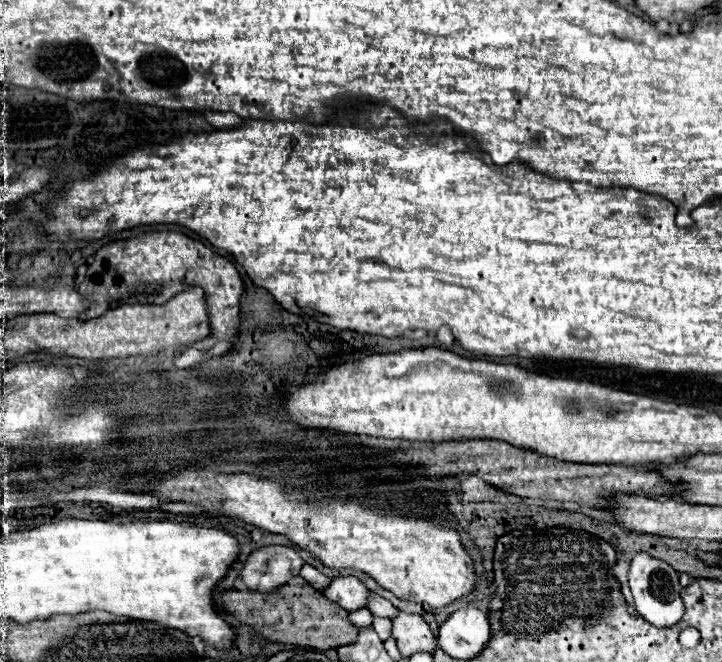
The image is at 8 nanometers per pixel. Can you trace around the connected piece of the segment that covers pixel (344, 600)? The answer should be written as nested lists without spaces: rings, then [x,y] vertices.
[[[353,576],[333,578],[333,582],[329,584],[329,588],[323,594],[325,594],[325,598],[337,602],[347,612],[355,612],[355,610],[365,608],[367,600],[369,600],[367,586]]]

